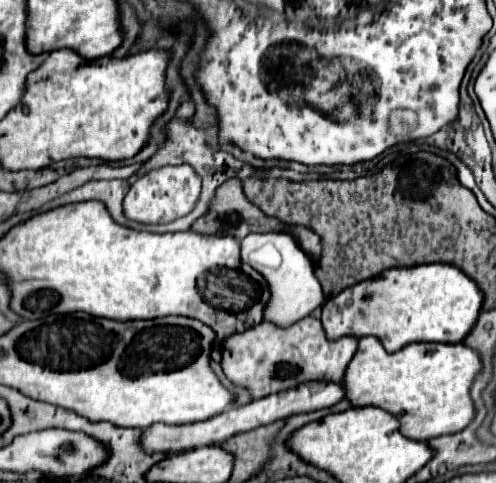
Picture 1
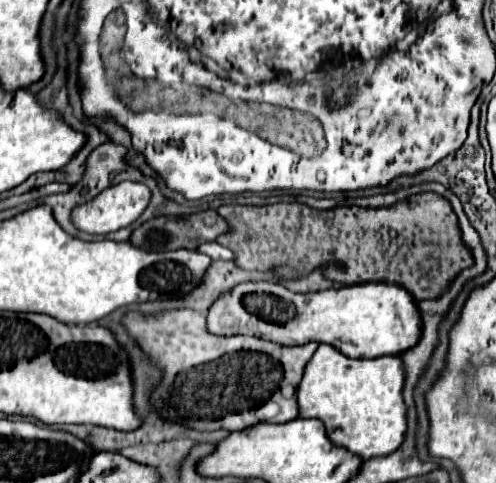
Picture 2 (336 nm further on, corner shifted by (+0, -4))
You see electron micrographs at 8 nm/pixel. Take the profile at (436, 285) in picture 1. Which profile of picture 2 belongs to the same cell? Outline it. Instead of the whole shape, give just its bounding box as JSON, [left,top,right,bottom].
[208,281,422,359]

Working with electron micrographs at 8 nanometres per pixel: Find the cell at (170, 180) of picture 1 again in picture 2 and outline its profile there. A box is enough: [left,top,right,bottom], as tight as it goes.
[70,181,150,235]

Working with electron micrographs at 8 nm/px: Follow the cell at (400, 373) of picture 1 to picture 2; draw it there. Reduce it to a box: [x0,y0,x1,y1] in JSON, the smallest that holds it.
[298,345,406,459]

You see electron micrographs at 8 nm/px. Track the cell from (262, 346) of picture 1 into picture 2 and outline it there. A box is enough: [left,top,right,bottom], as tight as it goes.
[122,307,316,431]

